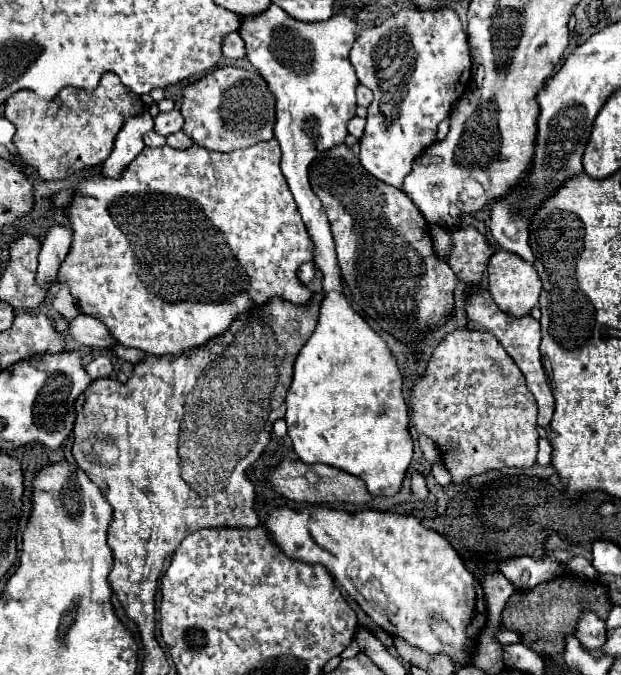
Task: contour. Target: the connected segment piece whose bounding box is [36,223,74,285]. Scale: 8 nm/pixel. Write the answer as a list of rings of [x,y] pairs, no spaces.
[[[56,223],[48,231],[42,251],[40,251],[40,265],[38,265],[38,275],[36,275],[36,281],[40,285],[52,285],[56,281],[58,267],[60,267],[64,255],[70,251],[72,235],[74,235],[74,231],[68,223],[66,225]]]

